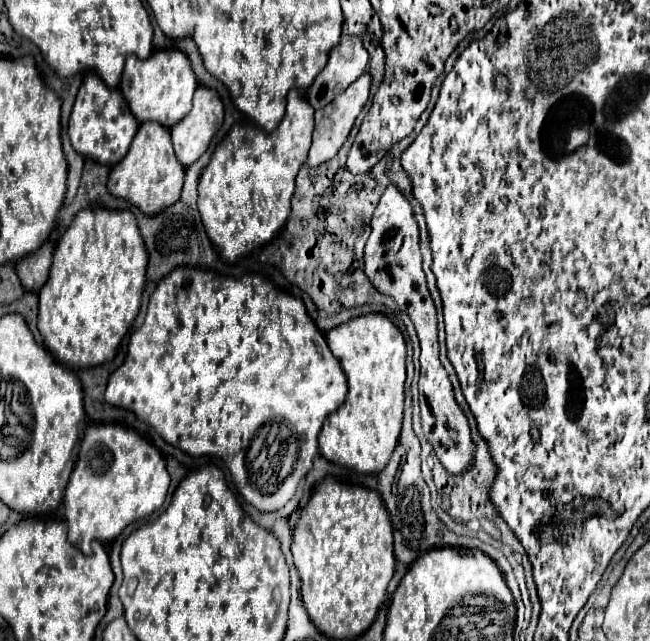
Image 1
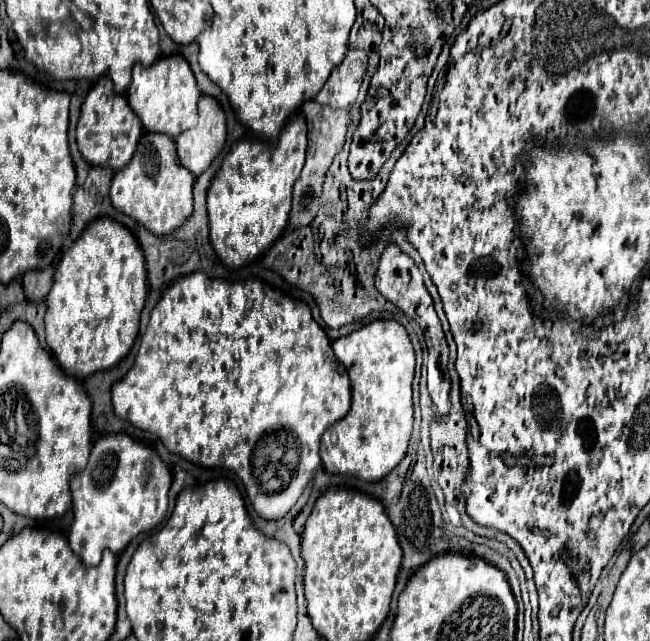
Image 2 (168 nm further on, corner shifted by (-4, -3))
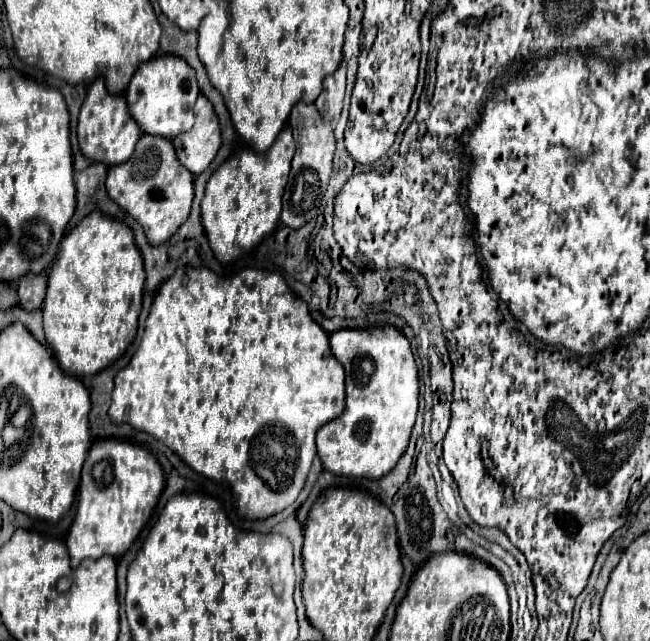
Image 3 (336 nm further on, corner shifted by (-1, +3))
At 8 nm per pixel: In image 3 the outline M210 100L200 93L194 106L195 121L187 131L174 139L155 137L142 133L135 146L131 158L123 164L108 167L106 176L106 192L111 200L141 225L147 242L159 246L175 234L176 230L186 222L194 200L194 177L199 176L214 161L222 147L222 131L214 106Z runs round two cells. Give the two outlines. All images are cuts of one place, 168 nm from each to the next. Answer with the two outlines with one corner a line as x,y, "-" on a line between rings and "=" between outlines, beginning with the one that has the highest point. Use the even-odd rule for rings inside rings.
200,93
194,106
193,126
172,139
176,157
194,177
211,165
223,143
220,121
211,103
=
142,133
131,158
108,167
106,192
111,200
141,225
147,242
159,246
186,222
194,200
194,174
176,157
172,139

